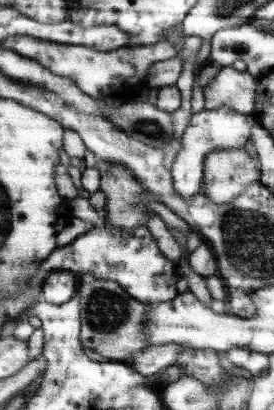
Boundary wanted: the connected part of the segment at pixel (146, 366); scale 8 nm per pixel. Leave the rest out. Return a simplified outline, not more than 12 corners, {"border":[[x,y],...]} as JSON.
{"border":[[149,345],[129,366],[152,377],[187,347]]}

